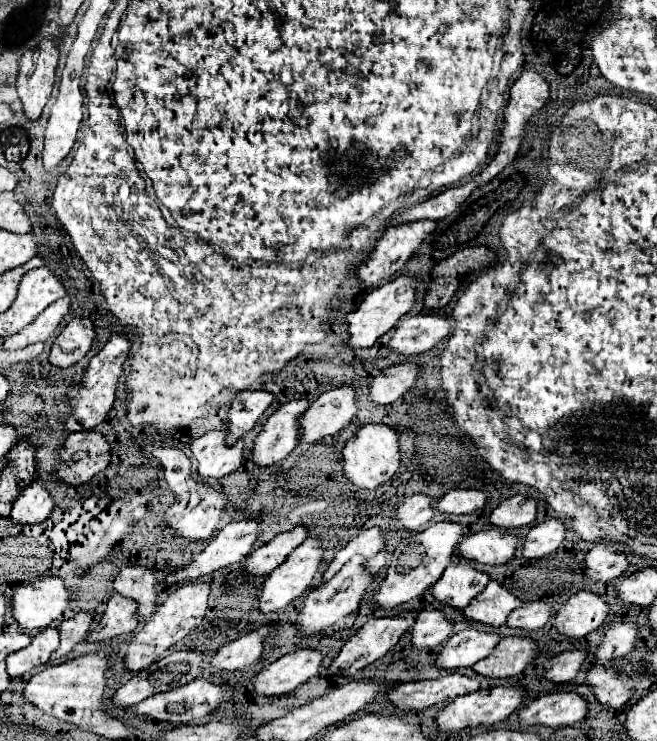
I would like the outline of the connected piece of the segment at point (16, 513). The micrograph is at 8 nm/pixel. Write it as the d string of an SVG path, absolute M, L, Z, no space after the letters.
M36 478L32 486L28 486L20 494L20 498L16 498L10 518L22 524L36 524L36 522L46 520L50 512L54 510L54 506L56 506L54 496L48 492L44 480Z

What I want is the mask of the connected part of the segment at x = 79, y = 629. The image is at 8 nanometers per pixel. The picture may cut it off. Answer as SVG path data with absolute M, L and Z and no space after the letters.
M78 612L72 618L64 620L60 624L60 646L52 654L52 660L60 658L60 656L66 656L74 648L74 644L82 642L90 632L92 622L94 622L94 618L88 612Z

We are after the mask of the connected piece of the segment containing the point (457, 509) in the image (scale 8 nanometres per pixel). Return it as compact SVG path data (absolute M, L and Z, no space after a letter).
M450 490L436 502L436 510L446 514L468 514L486 508L488 494L482 490Z

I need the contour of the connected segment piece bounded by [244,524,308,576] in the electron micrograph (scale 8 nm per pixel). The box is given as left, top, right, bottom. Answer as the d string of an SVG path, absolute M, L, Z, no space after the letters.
M298 524L290 532L278 534L274 540L268 544L252 550L252 554L246 560L244 570L256 576L272 572L276 566L280 566L304 540L308 538L308 526Z

